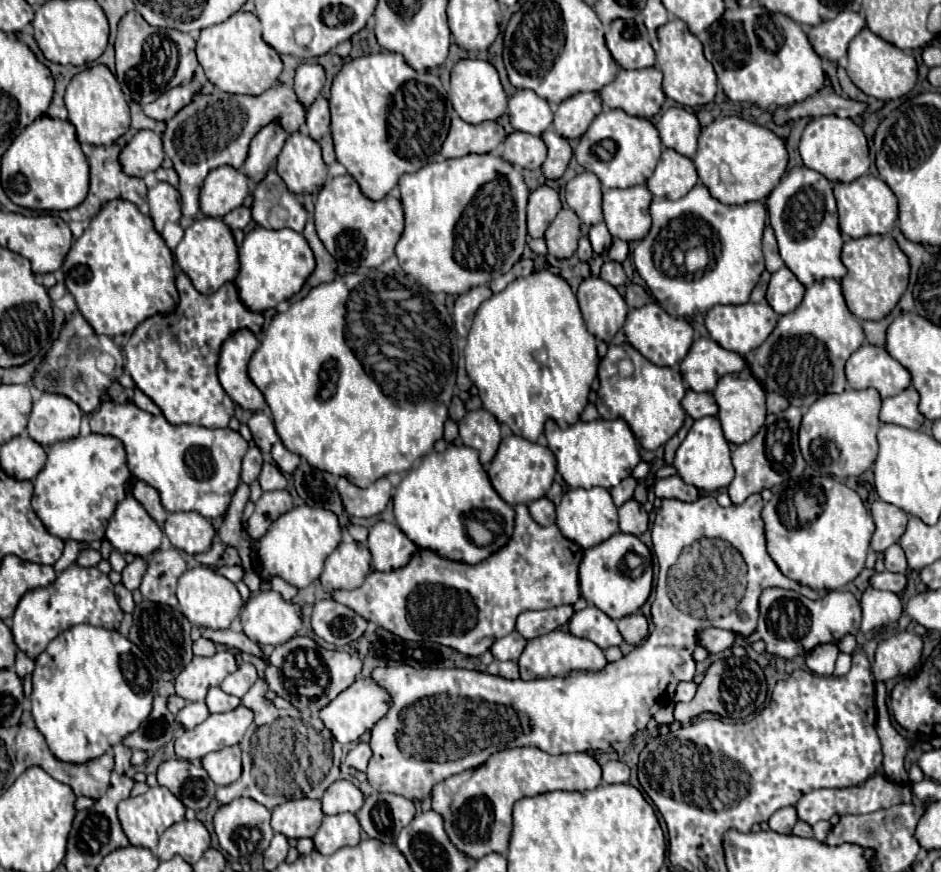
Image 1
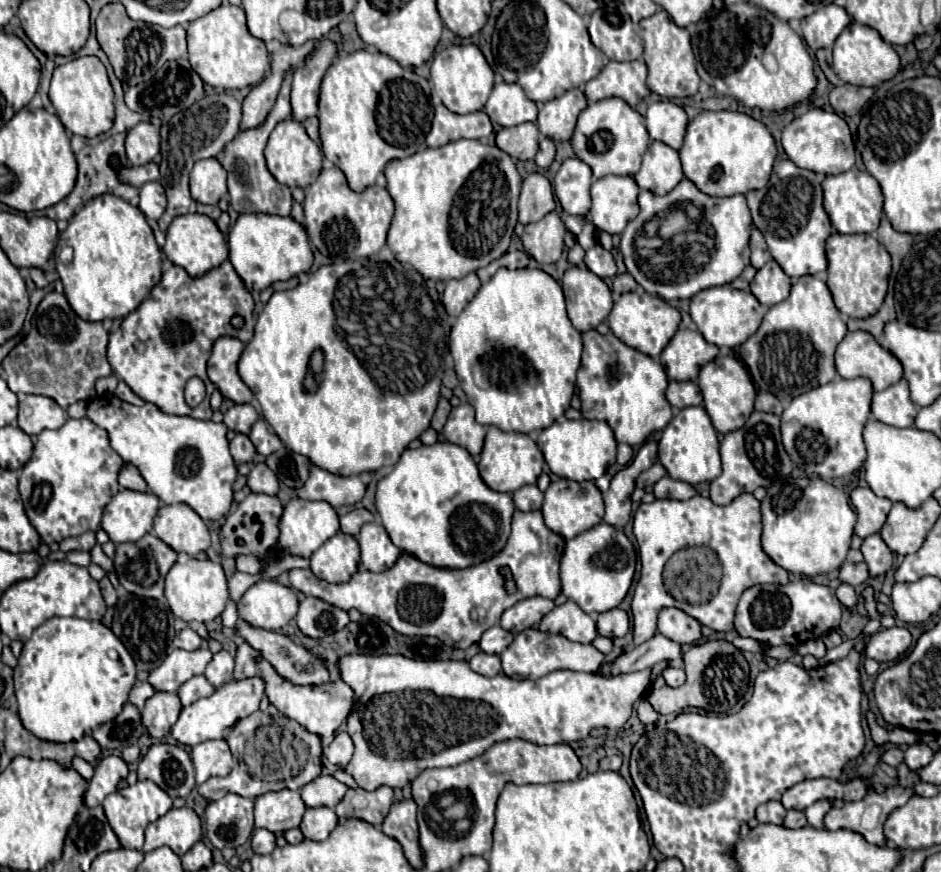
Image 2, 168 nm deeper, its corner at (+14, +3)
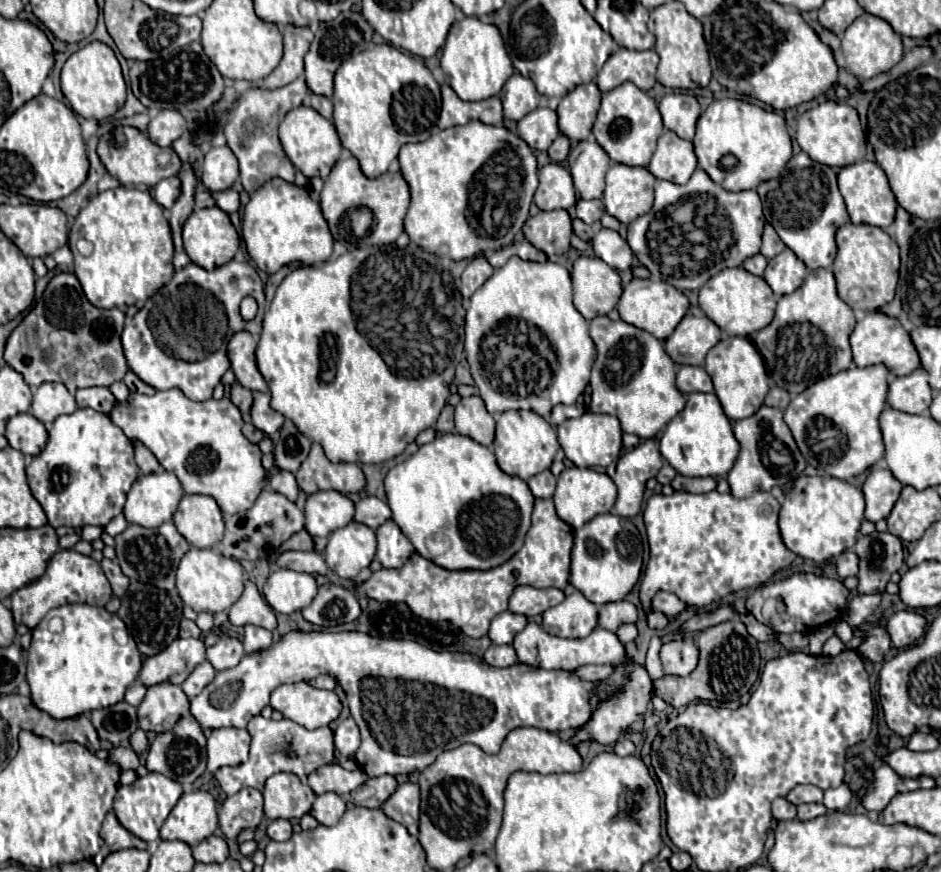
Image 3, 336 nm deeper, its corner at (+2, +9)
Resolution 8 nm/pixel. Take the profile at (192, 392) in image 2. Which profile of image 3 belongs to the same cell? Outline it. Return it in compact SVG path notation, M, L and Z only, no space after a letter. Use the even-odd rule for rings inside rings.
M179 388L153 396L133 392L125 402L115 404L109 418L127 438L141 440L165 470L175 472L187 494L213 496L227 516L249 510L269 482L261 464L263 454L243 436L239 408L229 398L191 402Z

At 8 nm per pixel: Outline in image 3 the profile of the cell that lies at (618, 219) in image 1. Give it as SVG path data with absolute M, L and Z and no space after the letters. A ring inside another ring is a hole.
M613 164L607 172L605 208L619 222L633 222L653 206L655 178L647 168Z

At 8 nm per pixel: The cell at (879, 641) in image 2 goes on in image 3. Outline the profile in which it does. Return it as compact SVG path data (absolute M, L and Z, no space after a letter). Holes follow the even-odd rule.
M901 610L893 614L887 622L887 630L891 634L891 642L895 648L905 648L919 640L925 634L925 616L915 610Z

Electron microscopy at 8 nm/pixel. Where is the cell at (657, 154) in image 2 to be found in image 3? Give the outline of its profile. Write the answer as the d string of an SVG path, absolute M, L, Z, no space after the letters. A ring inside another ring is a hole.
M667 130L657 142L657 150L653 152L649 172L655 178L685 184L695 168L697 156L693 152L693 144Z

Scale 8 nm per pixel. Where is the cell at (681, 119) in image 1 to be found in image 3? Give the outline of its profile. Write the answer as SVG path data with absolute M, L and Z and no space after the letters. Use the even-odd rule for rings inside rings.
M667 94L659 102L659 110L665 122L665 128L673 130L685 140L693 140L695 124L701 114L699 102L691 94Z

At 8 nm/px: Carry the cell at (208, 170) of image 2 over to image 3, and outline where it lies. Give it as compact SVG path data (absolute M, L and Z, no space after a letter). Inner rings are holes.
M211 146L209 152L205 154L205 160L201 162L203 186L213 192L221 192L225 188L231 188L237 178L239 178L239 168L231 148Z

